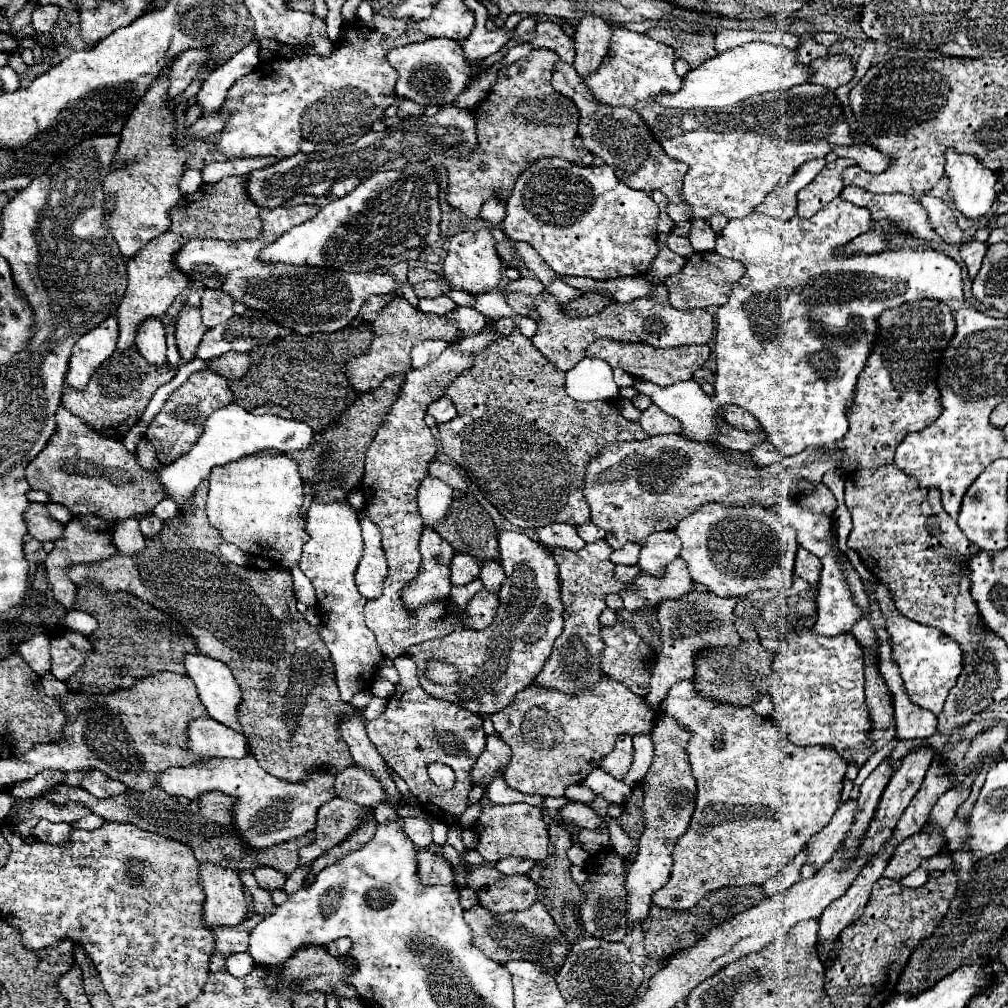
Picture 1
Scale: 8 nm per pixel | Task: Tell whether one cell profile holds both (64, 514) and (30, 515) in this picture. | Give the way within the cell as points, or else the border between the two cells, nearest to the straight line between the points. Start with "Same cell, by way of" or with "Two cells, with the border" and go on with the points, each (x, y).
Two cells, with the border (46, 504), (46, 509), (49, 511), (49, 516), (51, 518), (57, 519), (57, 522), (60, 522), (64, 525)

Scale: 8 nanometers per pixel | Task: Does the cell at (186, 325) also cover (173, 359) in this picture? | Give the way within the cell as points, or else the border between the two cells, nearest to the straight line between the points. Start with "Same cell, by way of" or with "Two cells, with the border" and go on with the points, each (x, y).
Two cells, with the border (173, 333), (175, 335), (176, 345), (179, 349), (179, 354), (181, 355), (183, 362)

